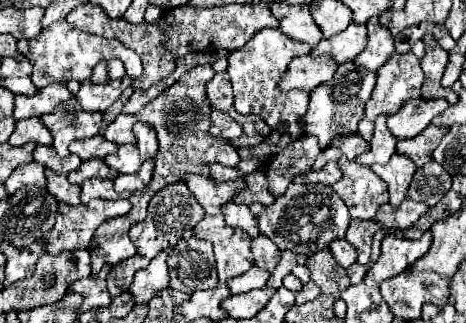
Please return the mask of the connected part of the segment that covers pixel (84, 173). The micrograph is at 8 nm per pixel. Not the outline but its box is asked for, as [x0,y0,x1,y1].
[67,159,117,185]

